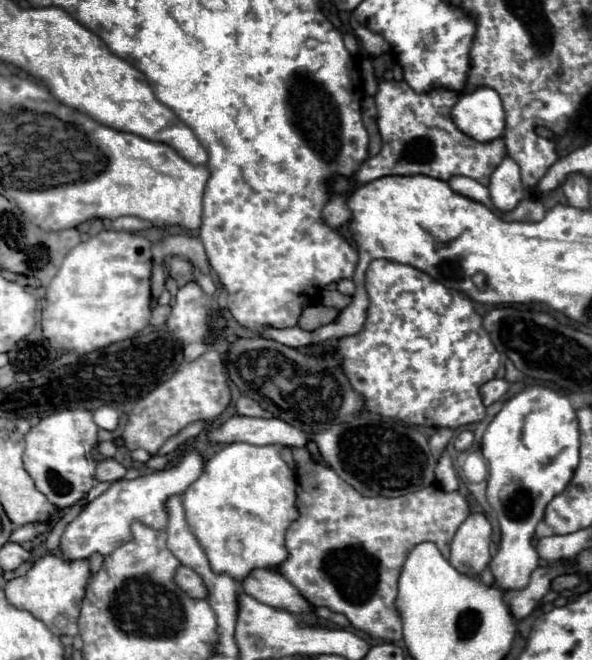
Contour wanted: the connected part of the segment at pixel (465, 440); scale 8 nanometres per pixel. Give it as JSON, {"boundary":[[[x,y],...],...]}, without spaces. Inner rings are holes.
{"boundary":[[[462,429],[462,431],[458,433],[458,437],[454,439],[454,447],[456,447],[456,451],[466,451],[466,449],[470,449],[472,441],[474,441],[474,435],[472,435],[472,431],[468,431],[468,429]]]}

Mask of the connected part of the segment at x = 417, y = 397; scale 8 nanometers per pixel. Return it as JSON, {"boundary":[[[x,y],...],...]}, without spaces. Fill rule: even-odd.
{"boundary":[[[378,259],[366,271],[366,291],[370,297],[364,331],[340,339],[338,353],[344,357],[344,373],[352,387],[364,397],[364,411],[424,427],[464,427],[478,423],[486,415],[478,389],[494,379],[500,367],[500,353],[482,327],[482,313],[462,293],[446,289],[430,275],[402,263]]]}

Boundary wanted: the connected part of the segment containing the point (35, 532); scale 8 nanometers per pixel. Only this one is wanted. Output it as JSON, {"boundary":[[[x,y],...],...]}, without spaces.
{"boundary":[[[34,523],[34,525],[16,527],[14,533],[10,535],[10,541],[14,541],[14,543],[24,543],[24,541],[30,541],[30,539],[42,535],[44,531],[46,531],[46,523]]]}

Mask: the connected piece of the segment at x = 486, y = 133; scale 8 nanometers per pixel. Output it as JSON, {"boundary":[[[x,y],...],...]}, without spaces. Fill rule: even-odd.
{"boundary":[[[476,87],[474,91],[462,93],[452,107],[452,121],[476,141],[486,143],[498,139],[506,127],[502,99],[490,87]]]}

